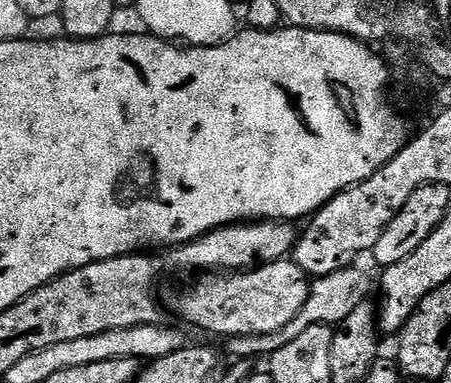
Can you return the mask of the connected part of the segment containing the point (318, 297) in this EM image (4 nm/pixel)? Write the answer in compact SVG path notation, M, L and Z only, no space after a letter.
M353 265L338 269L329 275L315 276L308 289L306 305L302 305L302 313L298 313L298 317L294 317L294 321L290 321L290 325L286 325L280 331L273 331L270 335L231 336L227 340L229 353L236 355L232 357L237 360L252 361L255 355L261 355L261 357L273 355L275 351L282 349L282 345L286 345L286 341L294 341L294 337L298 337L298 333L302 333L302 329L310 329L310 325L343 324L344 319L350 317L351 311L369 298L368 275L364 271L359 271L358 268L359 266Z

